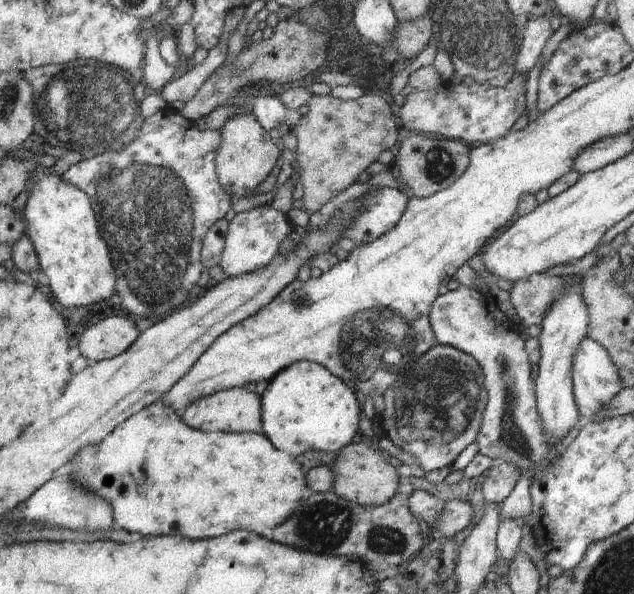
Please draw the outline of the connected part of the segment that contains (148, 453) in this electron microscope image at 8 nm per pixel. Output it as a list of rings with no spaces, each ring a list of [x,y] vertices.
[[[158,399],[155,403],[140,409],[135,415],[132,415],[128,420],[125,420],[120,426],[117,426],[108,436],[105,436],[99,443],[85,446],[76,453],[76,456],[69,465],[71,469],[71,477],[84,490],[92,491],[95,495],[106,499],[112,507],[116,526],[128,532],[140,532],[146,536],[160,536],[164,534],[180,534],[184,538],[192,538],[192,540],[204,540],[204,538],[214,538],[214,536],[222,536],[234,530],[245,530],[263,534],[264,530],[274,530],[280,526],[303,502],[304,498],[309,494],[309,488],[306,480],[308,472],[300,463],[296,462],[295,457],[288,452],[280,450],[272,446],[272,441],[268,440],[264,433],[258,434],[255,432],[245,432],[236,434],[226,434],[226,432],[210,431],[198,432],[198,430],[190,430],[186,423],[181,419],[180,415],[172,412],[171,409]]]

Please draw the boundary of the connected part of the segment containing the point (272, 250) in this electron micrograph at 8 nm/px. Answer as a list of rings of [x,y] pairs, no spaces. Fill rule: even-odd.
[[[268,201],[251,210],[236,213],[234,219],[228,224],[228,233],[225,239],[224,252],[220,260],[220,268],[228,277],[244,276],[256,272],[260,268],[268,268],[280,254],[279,247],[294,229],[284,212],[272,208]]]

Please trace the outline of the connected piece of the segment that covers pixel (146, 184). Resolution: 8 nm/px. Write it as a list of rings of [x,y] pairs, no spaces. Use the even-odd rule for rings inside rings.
[[[171,106],[160,110],[160,112],[156,112],[156,114],[150,116],[150,118],[144,119],[144,124],[142,124],[142,128],[140,128],[139,135],[136,136],[122,152],[108,150],[108,152],[104,152],[104,154],[100,154],[100,156],[84,159],[78,162],[78,164],[70,166],[70,168],[61,175],[62,180],[64,180],[66,184],[74,183],[77,188],[84,190],[84,192],[90,196],[92,209],[96,214],[100,236],[102,236],[102,240],[104,240],[104,244],[106,244],[106,248],[108,248],[110,260],[112,260],[112,268],[114,268],[114,276],[116,276],[116,302],[120,302],[120,306],[128,310],[130,314],[136,314],[136,316],[141,316],[143,319],[155,320],[157,323],[168,316],[172,316],[176,310],[180,310],[180,308],[184,308],[184,306],[188,306],[191,303],[190,290],[198,284],[200,275],[205,268],[202,265],[202,256],[200,256],[204,238],[206,238],[208,230],[210,230],[218,220],[224,219],[226,213],[234,206],[232,198],[228,195],[228,192],[220,186],[220,182],[217,180],[215,157],[218,146],[220,146],[220,132],[218,132],[218,129],[199,130],[196,123],[192,122],[192,120],[188,120],[188,118],[184,118],[184,116],[180,114],[177,106]]]

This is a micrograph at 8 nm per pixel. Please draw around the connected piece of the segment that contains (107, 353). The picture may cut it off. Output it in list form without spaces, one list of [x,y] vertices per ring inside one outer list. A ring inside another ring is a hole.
[[[110,316],[88,328],[74,344],[86,360],[96,363],[127,352],[138,334],[132,320],[124,316]]]

